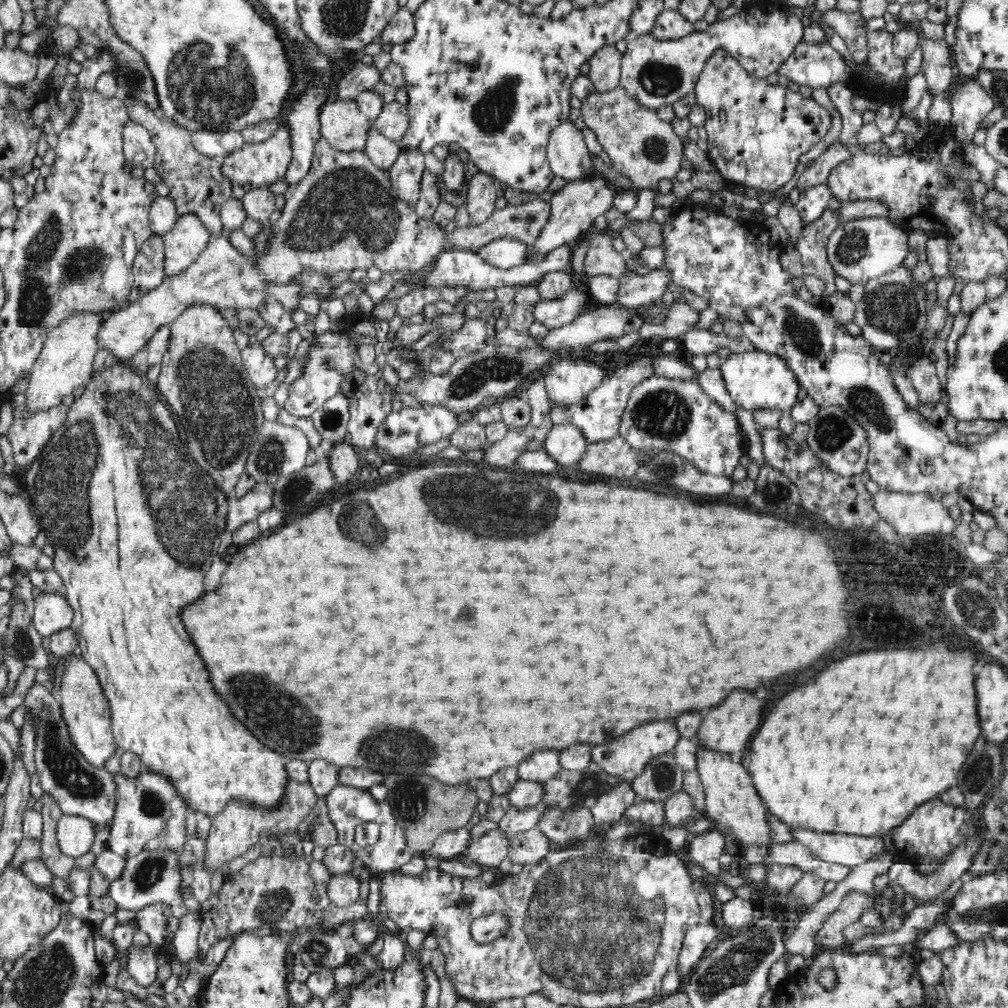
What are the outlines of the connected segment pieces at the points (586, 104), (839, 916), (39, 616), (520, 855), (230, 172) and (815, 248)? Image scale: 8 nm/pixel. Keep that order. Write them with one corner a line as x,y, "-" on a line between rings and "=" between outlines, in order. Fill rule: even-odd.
620,86
608,92
594,91
583,100
581,116
584,118
586,128
590,128
606,154
611,158
613,167
626,175
633,182
636,191
654,191
662,178
673,179
681,170
684,158
684,143
680,135
674,131
671,121
662,119
656,109
648,108
631,98
628,91
=
854,891
848,893
839,907
827,914
813,938
822,946
846,949
850,942
846,940
844,930
856,920
860,920
863,912
870,908
874,908
874,900
868,895
=
57,592
44,593
34,598
33,627
40,636
52,636
60,630
70,628
73,608
67,598
=
539,829
515,835
509,840
508,858
513,864
538,864
550,852
550,841
=
288,124
279,126
275,133
268,139
259,143
244,143
241,149
222,157
222,173
234,185
251,184
252,188
268,187
276,184
280,178
284,179
288,165
292,160
292,133
=
826,208
825,214
818,221
808,224
794,240
794,249
802,257
804,274
816,276
826,284
824,296
820,297
825,302
828,296
839,294
836,292
835,273
827,254
829,238
838,226
838,210

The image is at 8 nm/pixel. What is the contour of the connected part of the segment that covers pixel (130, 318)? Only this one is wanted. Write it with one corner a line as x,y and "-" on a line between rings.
320,137
314,145
311,167
300,183
290,185
284,192
286,202
282,217
274,226
270,226
270,240
266,246
252,256
238,252
226,235
212,238
200,257
185,271
177,276
166,278
154,291
148,292
137,302
125,309
113,310
106,314
101,331
98,332
98,348
108,350
118,363
131,364
133,356
143,350
150,338
163,325
170,324
186,308
198,304
208,304
220,309
253,308
256,309
265,297
268,284
290,285
306,272
315,272
331,278
336,272
367,270
376,266
382,273
388,271
416,271
432,262
436,256
448,249
465,249
478,253
480,248
494,243
494,240
509,239
532,245
541,234
551,217
550,201
536,198
520,206
506,205
496,210
482,224
460,226
455,234
446,236
445,228
440,228
431,220
420,218
414,208
410,208
397,195
392,186
389,171
378,168
364,151
340,152
334,150
327,140

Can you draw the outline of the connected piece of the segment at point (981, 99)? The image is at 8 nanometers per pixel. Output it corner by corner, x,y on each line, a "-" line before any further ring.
975,80
960,84
952,94
951,128
961,144
968,144
974,138
978,124
998,104
991,94

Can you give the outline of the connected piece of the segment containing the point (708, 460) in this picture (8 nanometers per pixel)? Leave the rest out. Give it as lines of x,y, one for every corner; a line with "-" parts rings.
654,375
645,378
632,388
621,416
619,434
634,448
656,447
658,450
672,451
686,461
690,461
702,472
732,477
738,460
744,452
742,448
748,446
748,436
740,427
736,415
731,413
731,409
734,408
718,406
717,403
712,402
694,379
682,380

